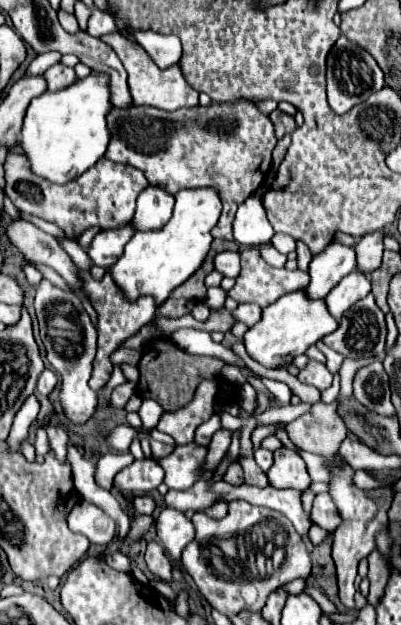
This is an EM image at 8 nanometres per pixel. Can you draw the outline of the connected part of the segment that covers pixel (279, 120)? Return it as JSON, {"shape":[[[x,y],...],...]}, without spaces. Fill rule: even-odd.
{"shape":[[[280,109],[272,111],[272,113],[270,113],[270,119],[272,119],[274,125],[276,125],[276,135],[278,135],[278,139],[282,139],[284,135],[288,135],[288,133],[292,133],[292,131],[296,129],[294,117],[288,115],[288,113],[284,113],[284,111],[280,111]]]}

